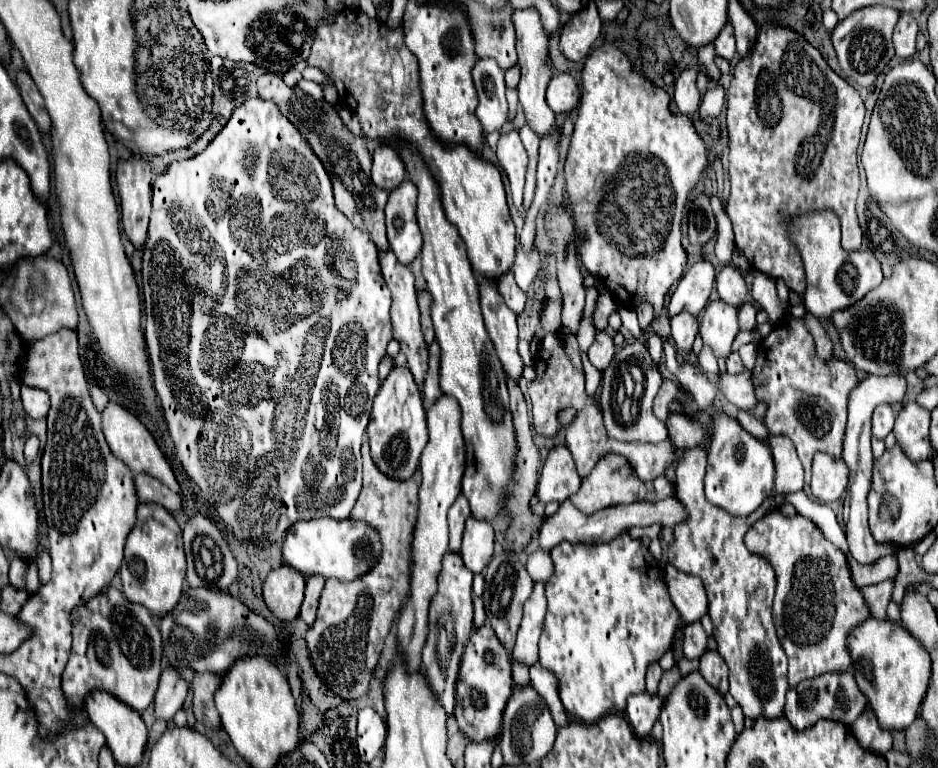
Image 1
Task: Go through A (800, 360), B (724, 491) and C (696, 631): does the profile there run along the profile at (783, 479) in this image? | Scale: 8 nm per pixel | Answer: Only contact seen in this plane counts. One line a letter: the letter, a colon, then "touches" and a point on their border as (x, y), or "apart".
A: touches (791, 441)
B: touches (773, 464)
C: apart

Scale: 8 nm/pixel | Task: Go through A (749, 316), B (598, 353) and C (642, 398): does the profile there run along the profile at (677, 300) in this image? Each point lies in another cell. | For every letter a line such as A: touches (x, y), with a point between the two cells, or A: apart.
A: apart
B: apart
C: apart

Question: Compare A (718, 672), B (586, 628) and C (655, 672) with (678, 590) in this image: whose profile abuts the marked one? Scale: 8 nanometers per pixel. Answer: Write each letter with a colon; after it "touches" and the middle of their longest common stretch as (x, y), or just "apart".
A: apart
B: touches (670, 599)
C: apart

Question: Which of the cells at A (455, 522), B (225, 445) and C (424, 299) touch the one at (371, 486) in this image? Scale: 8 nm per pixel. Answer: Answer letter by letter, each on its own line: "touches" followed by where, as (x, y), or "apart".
A: apart
B: touches (362, 474)
C: apart

